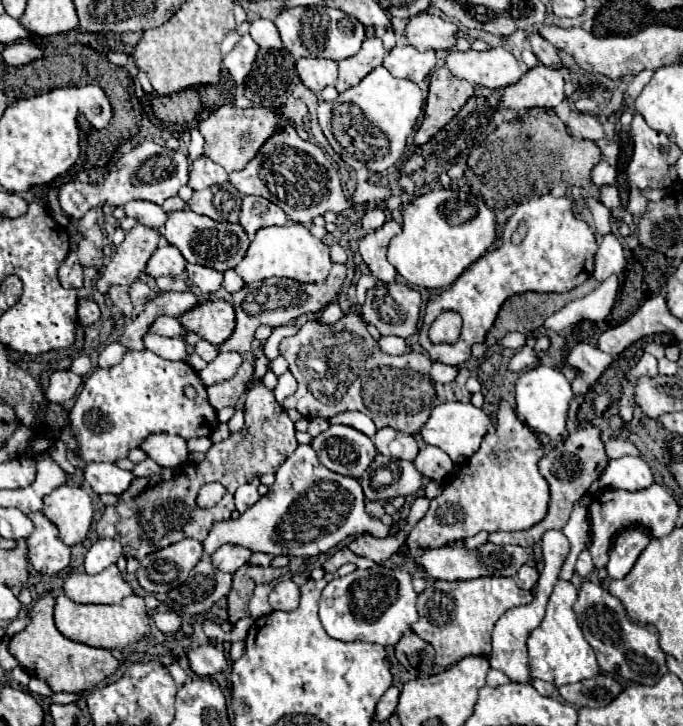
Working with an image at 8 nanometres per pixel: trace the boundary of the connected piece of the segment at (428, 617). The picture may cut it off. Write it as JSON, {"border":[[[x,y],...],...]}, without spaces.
{"border":[[[475,578],[465,582],[433,580],[425,592],[419,594],[417,610],[421,618],[413,626],[413,632],[435,648],[435,664],[447,668],[467,656],[489,656],[495,622],[509,608],[529,604],[531,600],[533,594],[521,590],[513,578]]]}

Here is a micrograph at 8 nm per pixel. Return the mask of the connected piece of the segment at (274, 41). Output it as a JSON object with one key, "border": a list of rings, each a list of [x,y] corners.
{"border":[[[255,20],[251,22],[251,38],[261,46],[261,48],[281,48],[281,38],[271,20]]]}

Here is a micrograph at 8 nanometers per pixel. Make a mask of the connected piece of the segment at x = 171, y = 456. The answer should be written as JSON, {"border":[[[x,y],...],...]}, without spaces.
{"border":[[[151,434],[141,448],[163,468],[177,468],[189,460],[187,442],[177,434]]]}

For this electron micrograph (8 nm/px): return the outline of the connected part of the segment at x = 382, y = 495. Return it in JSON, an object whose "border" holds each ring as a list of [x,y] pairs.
{"border":[[[377,454],[359,482],[367,500],[387,502],[393,496],[415,494],[423,486],[423,476],[413,462]]]}

